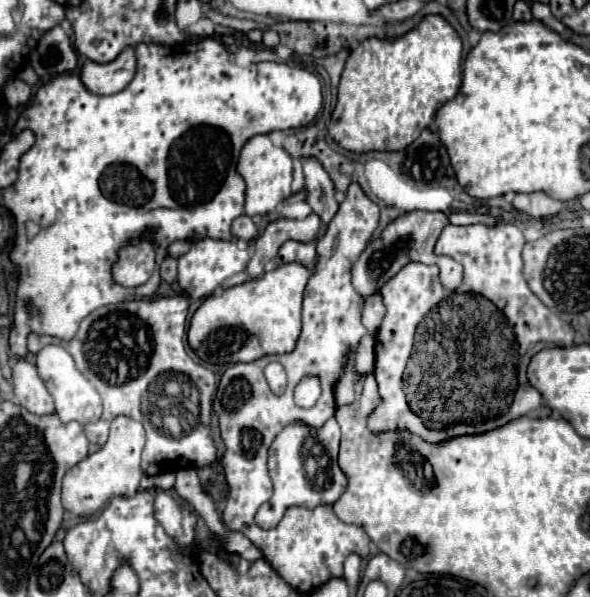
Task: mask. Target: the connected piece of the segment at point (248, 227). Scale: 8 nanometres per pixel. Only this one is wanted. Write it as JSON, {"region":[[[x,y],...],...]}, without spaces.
{"region":[[[239,215],[233,223],[231,223],[231,233],[235,239],[243,239],[243,241],[251,241],[257,237],[257,227],[253,223],[253,219],[249,215]]]}

